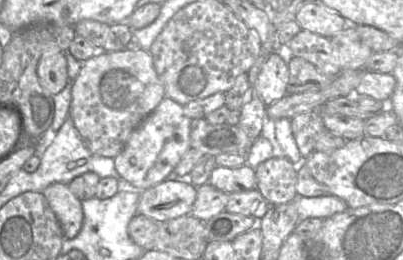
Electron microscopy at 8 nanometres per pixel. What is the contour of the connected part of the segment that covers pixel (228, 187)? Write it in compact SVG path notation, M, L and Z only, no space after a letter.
M247 163L238 168L216 166L208 182L227 194L255 189L257 183L255 168Z

